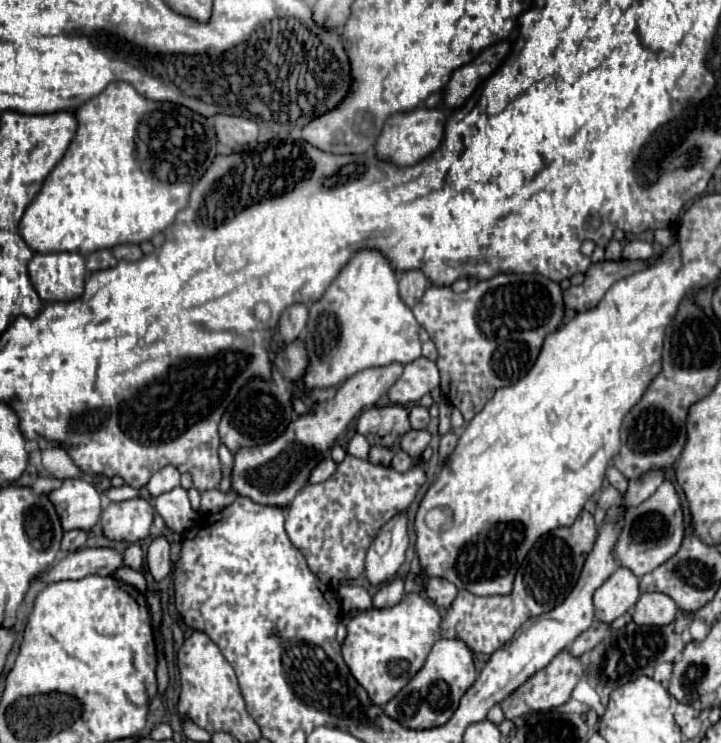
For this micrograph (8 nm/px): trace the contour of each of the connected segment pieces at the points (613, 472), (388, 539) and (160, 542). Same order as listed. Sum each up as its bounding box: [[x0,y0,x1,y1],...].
[[606,466,628,494],[366,514,408,586],[146,536,172,582]]

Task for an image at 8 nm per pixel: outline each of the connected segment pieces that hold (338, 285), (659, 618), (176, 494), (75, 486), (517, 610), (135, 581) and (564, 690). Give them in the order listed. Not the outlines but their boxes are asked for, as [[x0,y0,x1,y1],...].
[[302,250,420,390],[632,594,676,626],[154,486,196,534],[50,478,100,532],[426,510,596,654],[114,566,146,592],[502,650,584,720]]

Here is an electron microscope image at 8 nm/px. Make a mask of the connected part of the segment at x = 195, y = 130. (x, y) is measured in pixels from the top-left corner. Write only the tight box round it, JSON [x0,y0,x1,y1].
[18,82,216,256]

